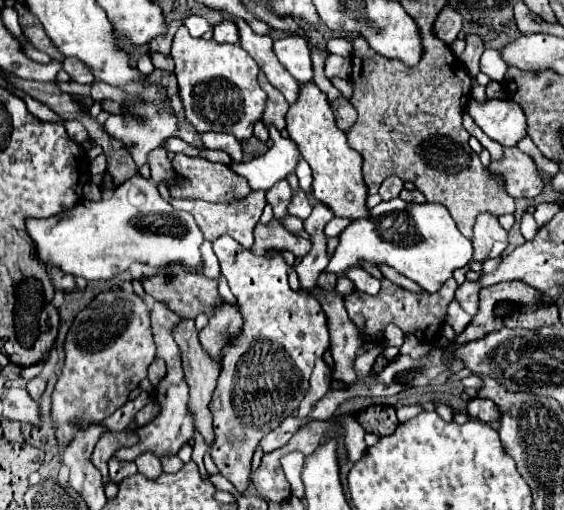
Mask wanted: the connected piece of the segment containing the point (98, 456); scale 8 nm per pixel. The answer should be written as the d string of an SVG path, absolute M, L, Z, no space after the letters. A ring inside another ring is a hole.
M106 432L94 452L92 452L92 458L90 462L102 472L102 480L104 484L108 484L108 460L112 458L112 454L118 450L118 448L124 448L124 446L134 446L138 442L138 436L136 432Z

